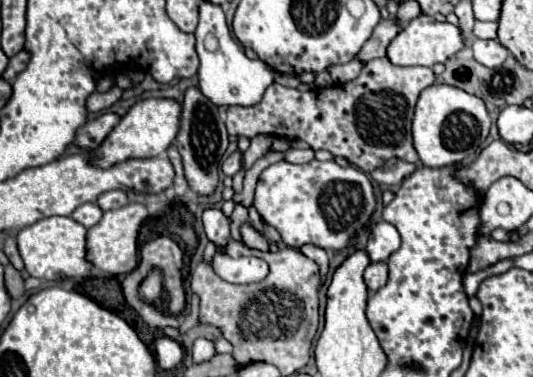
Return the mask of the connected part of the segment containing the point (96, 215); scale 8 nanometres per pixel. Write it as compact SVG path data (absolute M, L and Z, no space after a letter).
M81 204L79 208L73 210L71 218L77 220L79 224L83 224L85 228L95 226L95 222L99 222L99 218L103 216L103 210L99 210L97 204Z

